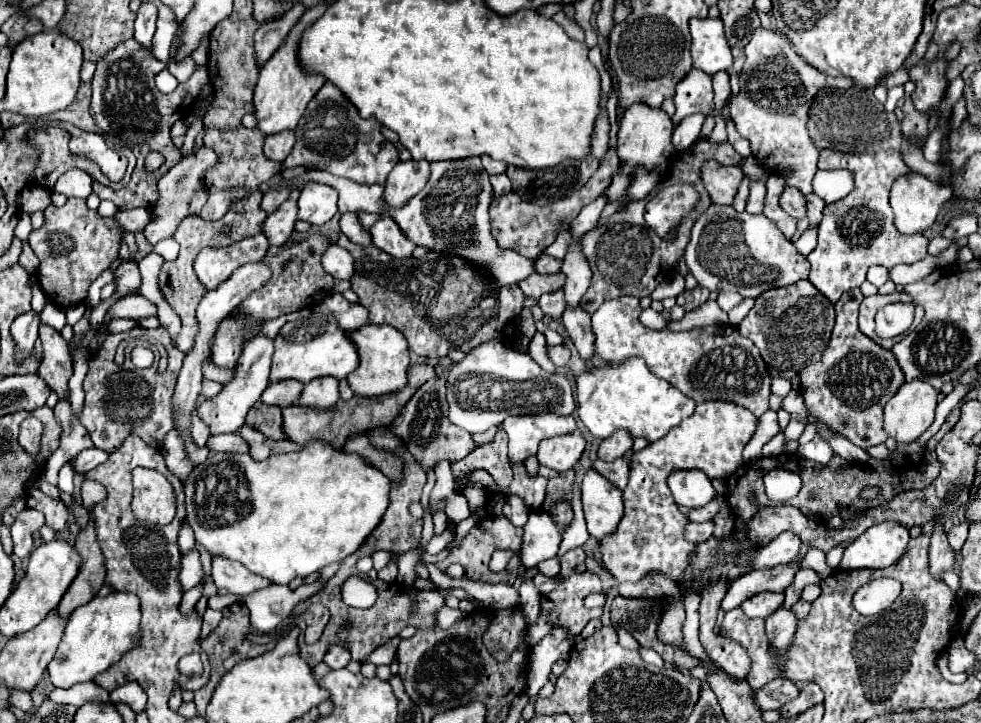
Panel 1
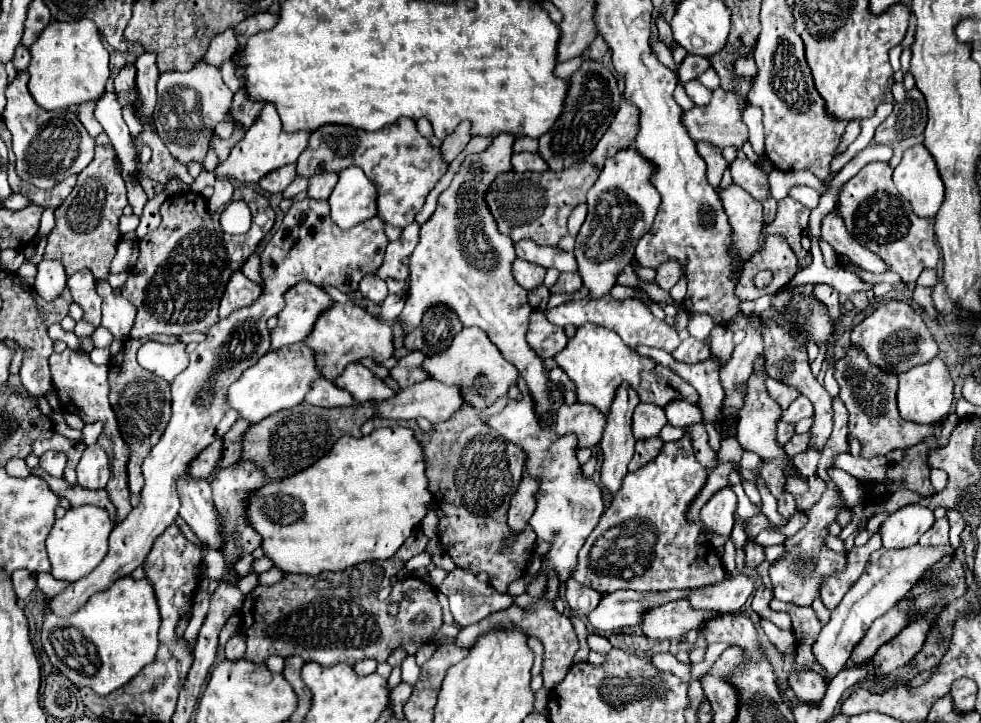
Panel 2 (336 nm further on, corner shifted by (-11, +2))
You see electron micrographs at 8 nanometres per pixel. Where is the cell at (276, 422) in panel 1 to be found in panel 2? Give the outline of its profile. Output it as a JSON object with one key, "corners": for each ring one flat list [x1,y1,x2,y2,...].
{"corners":[[237,420,233,424,233,428,223,436,223,458,221,458,221,464,219,468,225,468,229,464,235,464,239,462,241,458,241,434,245,434,245,430,249,428,249,420]]}

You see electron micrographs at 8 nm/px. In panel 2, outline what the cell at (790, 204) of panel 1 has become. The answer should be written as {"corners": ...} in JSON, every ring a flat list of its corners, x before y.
{"corners":[[831,210,823,222,821,222,821,238,827,240,835,252,843,252,845,256,849,256,857,266,861,266,863,270,867,272,873,272,873,274,879,274,879,272,885,272,887,266,885,262,881,262,875,254,871,254,869,250,865,250,859,242,855,242,845,224,843,224,843,218,835,214,835,210]]}

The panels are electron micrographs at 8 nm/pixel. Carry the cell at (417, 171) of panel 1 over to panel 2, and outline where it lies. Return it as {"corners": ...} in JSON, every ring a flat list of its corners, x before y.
{"corners":[[461,122,457,126,457,130,453,134,449,134,447,140,441,144,441,158,447,164,451,164,465,150,469,140,471,140,471,136,469,136,469,122]]}

